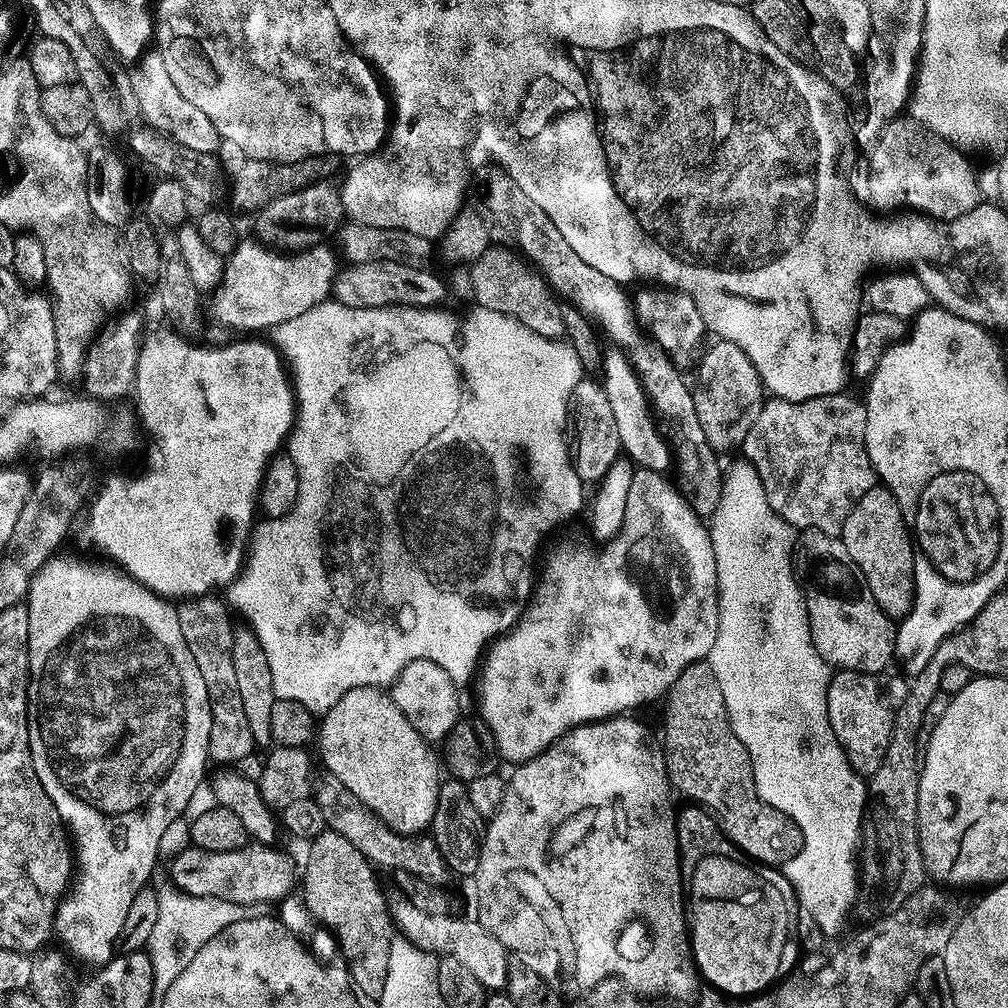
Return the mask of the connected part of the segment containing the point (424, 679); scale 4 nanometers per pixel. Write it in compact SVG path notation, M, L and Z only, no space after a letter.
M415 660L406 665L398 674L398 678L390 685L390 695L394 706L406 714L406 722L422 734L422 738L429 742L442 742L450 730L461 719L460 696L458 686L438 666L429 660Z

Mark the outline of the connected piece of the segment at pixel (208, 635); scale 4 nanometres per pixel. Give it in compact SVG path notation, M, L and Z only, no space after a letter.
M205 594L188 598L179 605L178 622L182 626L182 638L186 638L186 646L190 646L190 654L194 654L194 662L198 662L198 670L206 682L206 690L210 698L212 711L212 729L208 743L209 761L220 763L220 766L235 766L242 758L253 755L254 741L250 730L250 722L246 720L246 710L242 710L242 697L238 695L238 678L234 678L234 658L232 657L232 630L234 621L228 617L230 608L216 594Z

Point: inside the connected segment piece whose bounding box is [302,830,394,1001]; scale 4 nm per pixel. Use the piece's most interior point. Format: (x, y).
(340, 891)

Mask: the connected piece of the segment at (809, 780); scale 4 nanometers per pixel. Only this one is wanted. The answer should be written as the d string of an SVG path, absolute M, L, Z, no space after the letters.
M737 458L728 468L728 473L723 473L720 486L720 501L713 510L710 523L707 525L708 536L712 540L712 550L714 552L714 562L716 563L716 606L718 608L718 624L716 626L716 637L714 646L708 651L706 663L710 670L714 670L714 678L718 678L718 690L722 692L722 702L726 706L728 721L732 727L732 733L746 746L746 754L750 754L752 763L752 773L754 774L754 786L762 798L774 810L782 810L796 823L798 830L802 834L802 850L794 859L786 861L782 865L782 871L796 895L797 905L801 909L808 911L808 916L825 932L828 936L836 936L840 932L840 927L844 924L844 918L852 904L852 898L856 892L858 894L858 843L859 833L862 827L862 819L869 803L868 786L865 777L859 776L850 767L846 754L830 726L828 717L828 683L832 681L833 669L814 650L812 645L812 635L808 625L808 615L806 614L806 602L804 595L797 584L792 570L792 545L794 543L794 529L791 524L773 510L766 502L766 494L762 490L762 482L758 478L758 470L749 460Z

